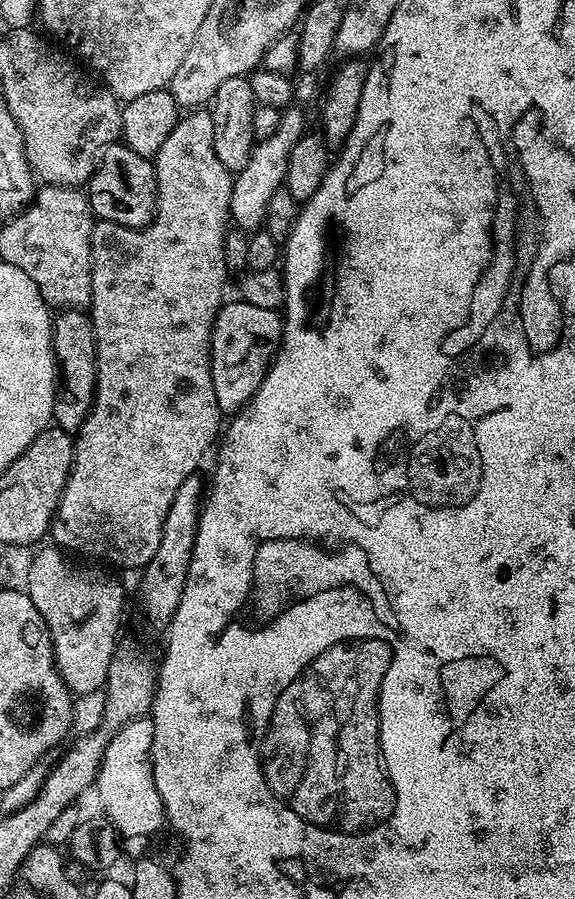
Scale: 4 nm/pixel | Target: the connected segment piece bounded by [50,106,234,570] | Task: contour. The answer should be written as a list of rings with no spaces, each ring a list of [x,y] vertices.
[[[201,106],[181,115],[176,125],[167,135],[154,157],[156,166],[156,214],[145,228],[127,228],[118,226],[109,220],[97,219],[92,226],[92,333],[96,339],[96,397],[92,409],[88,411],[86,422],[75,433],[76,453],[72,459],[72,472],[68,475],[66,486],[62,490],[60,505],[56,517],[52,520],[50,540],[56,548],[69,553],[81,552],[84,556],[93,556],[96,560],[109,560],[120,568],[143,569],[154,558],[158,550],[158,538],[162,538],[162,522],[166,522],[166,513],[174,503],[174,494],[186,478],[197,475],[200,463],[208,452],[208,447],[217,443],[222,432],[222,413],[218,398],[214,398],[214,378],[210,370],[212,361],[212,327],[220,305],[225,303],[224,283],[230,279],[224,253],[224,234],[230,228],[230,198],[232,197],[233,173],[222,166],[218,154],[214,154],[214,122],[211,111]]]

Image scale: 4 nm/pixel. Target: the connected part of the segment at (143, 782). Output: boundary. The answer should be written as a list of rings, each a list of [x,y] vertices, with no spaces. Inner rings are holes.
[[[147,716],[140,717],[137,720],[129,720],[126,726],[120,727],[112,735],[110,742],[106,746],[106,753],[103,754],[103,760],[99,766],[99,774],[96,775],[94,792],[98,794],[98,800],[103,808],[101,811],[115,825],[117,833],[123,837],[142,835],[151,837],[166,822],[164,803],[161,800],[161,795],[158,794],[157,788],[154,786],[152,764],[150,761],[153,736],[154,726],[151,717]]]

